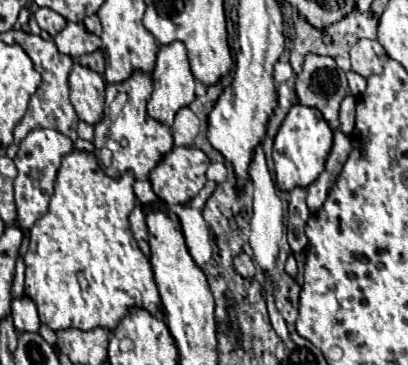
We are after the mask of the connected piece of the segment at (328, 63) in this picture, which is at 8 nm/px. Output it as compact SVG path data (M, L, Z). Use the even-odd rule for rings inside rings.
M310 53L302 73L296 77L296 95L302 105L316 107L334 127L340 103L348 95L348 81L332 57Z

